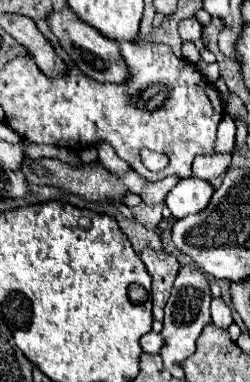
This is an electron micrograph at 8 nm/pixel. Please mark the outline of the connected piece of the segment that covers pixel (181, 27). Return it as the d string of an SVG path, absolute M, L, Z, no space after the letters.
M186 18L178 22L178 34L182 42L196 42L202 36L202 26L196 18Z

